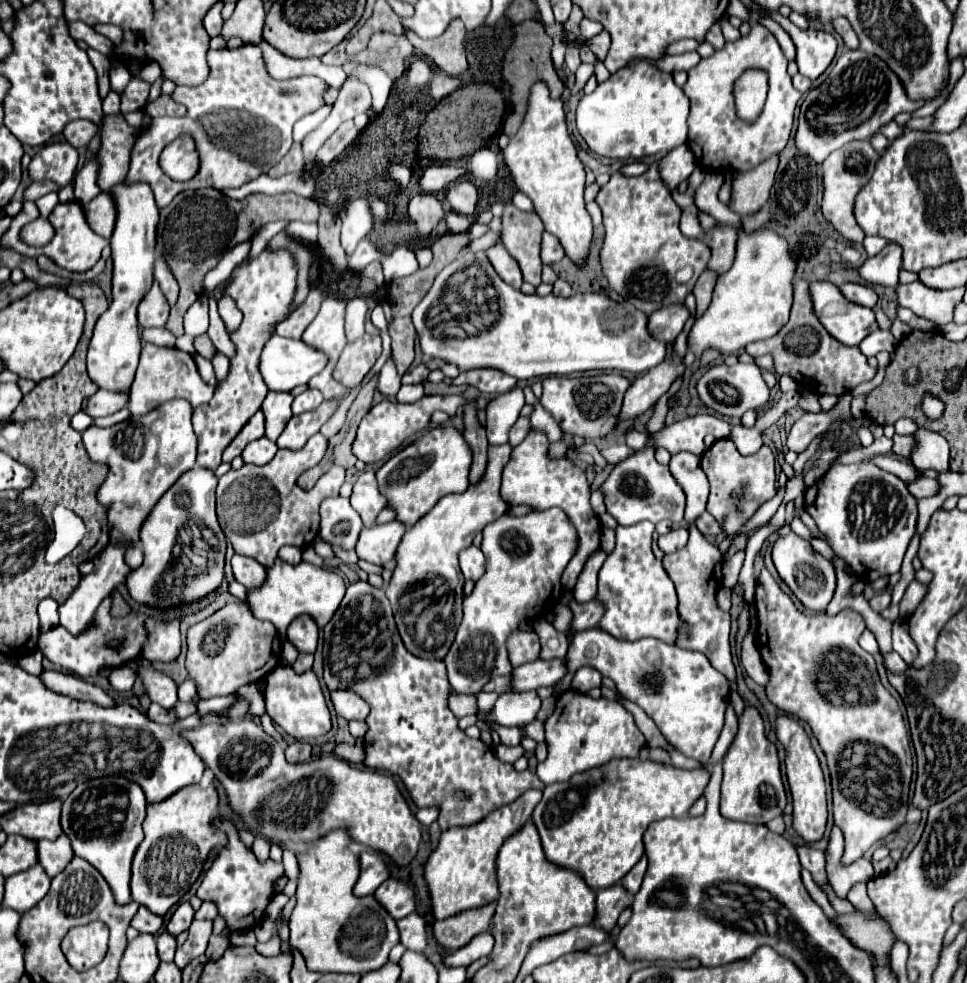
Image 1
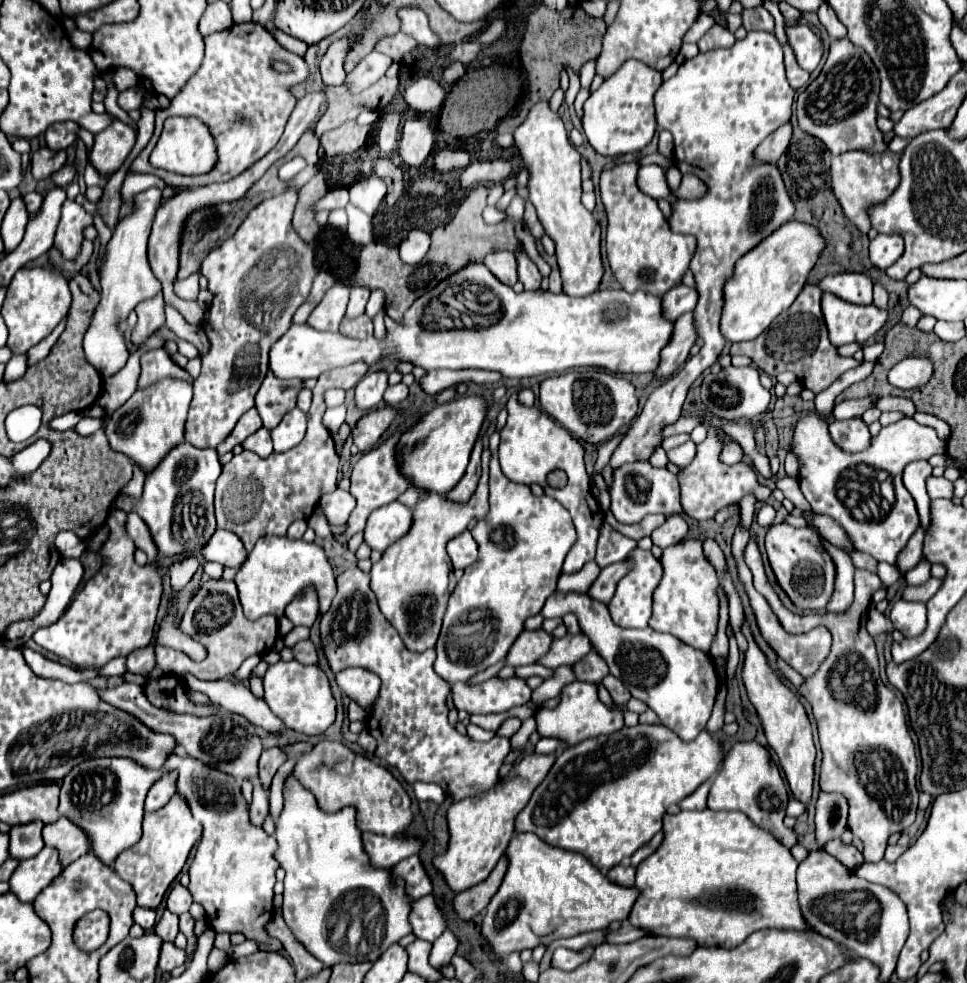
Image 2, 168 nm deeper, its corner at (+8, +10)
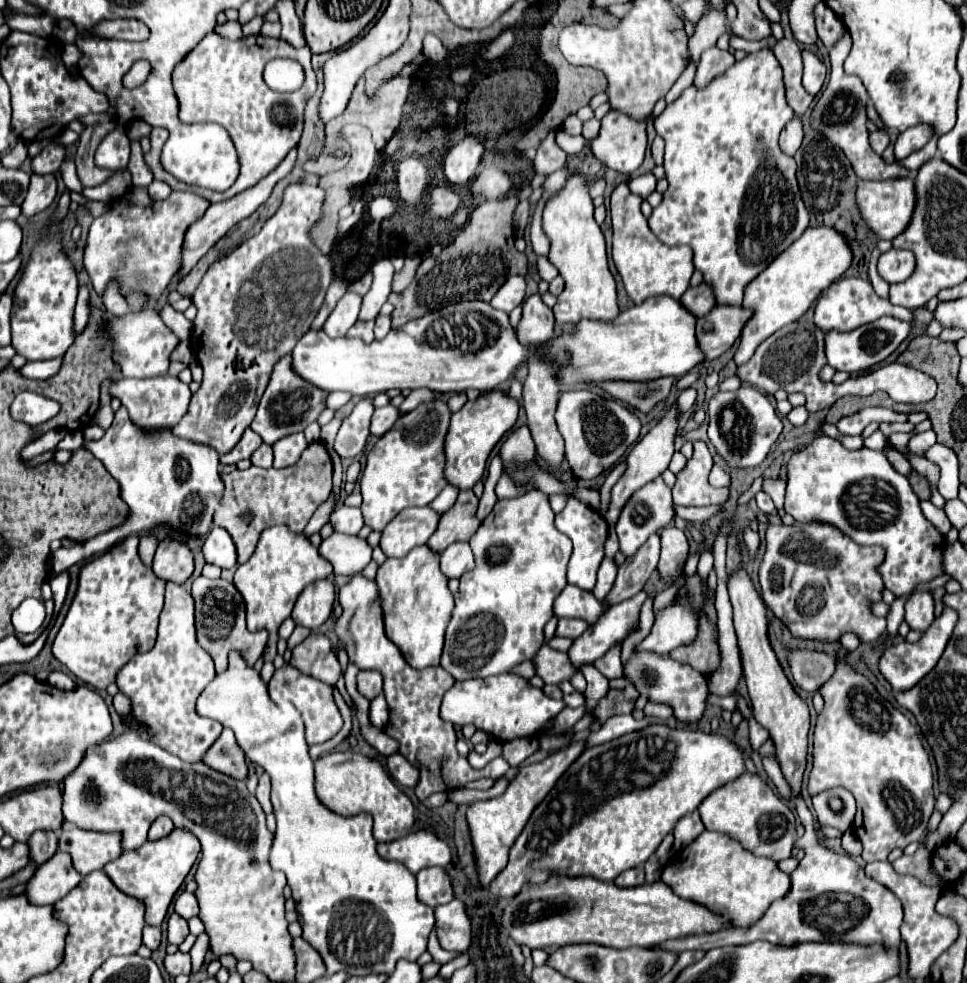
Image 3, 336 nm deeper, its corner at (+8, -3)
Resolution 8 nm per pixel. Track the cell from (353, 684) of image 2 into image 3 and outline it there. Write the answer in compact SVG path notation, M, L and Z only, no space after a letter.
M359 671L357 675L357 691L365 697L365 699L375 699L377 695L381 695L381 673L377 671Z

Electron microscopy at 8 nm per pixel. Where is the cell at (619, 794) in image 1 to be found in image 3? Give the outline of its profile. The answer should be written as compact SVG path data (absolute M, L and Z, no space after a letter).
M661 723L647 725L641 731L591 747L573 761L549 795L535 807L531 819L509 851L507 867L487 889L499 899L511 899L521 891L525 881L547 881L549 871L569 877L591 875L599 881L613 881L619 873L645 863L681 817L695 811L709 793L737 779L743 771L743 751L727 737L691 729L671 729Z

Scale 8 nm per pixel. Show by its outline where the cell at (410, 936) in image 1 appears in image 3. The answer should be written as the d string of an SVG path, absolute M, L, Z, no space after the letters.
M453 899L451 903L435 907L435 933L443 949L467 951L471 943L471 923L465 913L465 903Z

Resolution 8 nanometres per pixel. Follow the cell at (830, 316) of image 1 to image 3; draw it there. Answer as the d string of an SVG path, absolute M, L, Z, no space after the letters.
M881 317L873 323L853 329L851 333L837 333L835 329L831 329L831 333L825 335L827 363L831 367L835 367L837 371L849 371L849 373L869 369L875 363L889 357L899 347L899 343L909 335L909 331L911 331L911 325L901 319L895 319L895 317Z

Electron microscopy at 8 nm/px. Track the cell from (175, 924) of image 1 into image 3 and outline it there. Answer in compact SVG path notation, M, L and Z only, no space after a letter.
M183 891L183 893L177 897L177 901L175 901L175 913L177 913L179 917L183 917L183 919L195 917L195 915L199 913L199 905L197 905L195 895Z

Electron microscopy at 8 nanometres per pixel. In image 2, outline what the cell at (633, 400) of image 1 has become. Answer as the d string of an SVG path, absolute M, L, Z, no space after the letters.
M687 312L679 320L675 320L675 336L671 338L671 344L667 344L667 348L663 348L661 364L655 370L655 376L667 378L675 370L679 370L685 364L685 360L689 358L689 352L691 352L693 344L697 342L697 338L699 336L695 330L693 312Z

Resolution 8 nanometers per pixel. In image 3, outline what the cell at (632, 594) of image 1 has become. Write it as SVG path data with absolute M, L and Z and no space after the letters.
M615 643L599 661L595 661L595 669L603 673L607 679L615 679L623 675L623 665L619 665L619 655L621 655L621 643Z

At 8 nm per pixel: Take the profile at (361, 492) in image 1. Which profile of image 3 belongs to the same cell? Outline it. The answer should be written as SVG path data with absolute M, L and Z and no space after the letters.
M443 397L421 403L417 409L399 417L369 451L367 465L361 475L361 513L367 527L373 531L383 531L383 527L399 511L415 505L427 505L447 485L443 479L443 439L449 427L449 417L451 411Z

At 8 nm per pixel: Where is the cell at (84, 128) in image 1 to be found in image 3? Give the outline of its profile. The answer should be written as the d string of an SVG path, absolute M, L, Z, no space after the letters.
M51 141L37 157L33 157L33 173L45 175L45 173L57 173L63 159L67 155L67 147L61 143Z

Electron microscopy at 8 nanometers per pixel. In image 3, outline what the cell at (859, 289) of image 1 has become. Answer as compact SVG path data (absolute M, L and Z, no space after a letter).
M843 277L835 283L831 283L823 293L821 297L817 299L817 307L815 307L815 325L821 327L823 331L829 331L829 329L837 329L837 331L851 331L851 329L857 329L865 323L873 323L875 319L883 317L883 315L893 315L897 319L903 319L903 321L911 321L913 315L909 309L903 309L903 307L895 307L891 305L889 301L881 299L869 281L861 279L861 277Z

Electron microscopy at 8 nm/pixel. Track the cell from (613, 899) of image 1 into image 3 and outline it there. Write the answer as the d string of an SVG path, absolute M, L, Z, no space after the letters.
M643 867L629 869L629 871L621 873L621 875L615 879L615 885L619 885L619 887L635 887L635 885L643 885L643 883L645 883Z

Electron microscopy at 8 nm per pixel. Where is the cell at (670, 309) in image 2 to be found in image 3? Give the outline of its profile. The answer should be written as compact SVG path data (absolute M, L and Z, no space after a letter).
M701 283L699 287L689 287L679 301L687 309L691 309L691 313L695 313L695 317L703 317L715 307L715 297L711 293L711 287L705 283Z

